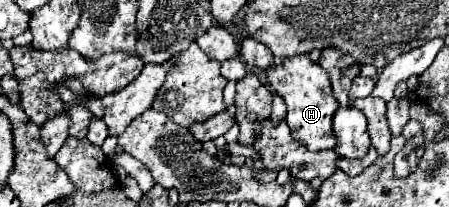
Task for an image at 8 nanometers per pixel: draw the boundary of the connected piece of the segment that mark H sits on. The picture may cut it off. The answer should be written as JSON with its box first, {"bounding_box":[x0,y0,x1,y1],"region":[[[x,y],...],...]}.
{"bounding_box":[266,54,338,150],"region":[[[296,54],[290,58],[282,58],[274,66],[266,70],[266,82],[272,86],[272,90],[284,98],[288,106],[286,122],[294,132],[294,138],[300,142],[306,142],[308,150],[328,150],[336,146],[336,140],[332,136],[332,116],[338,108],[338,102],[332,96],[330,78],[322,70],[322,66],[314,64],[308,54]]]}

